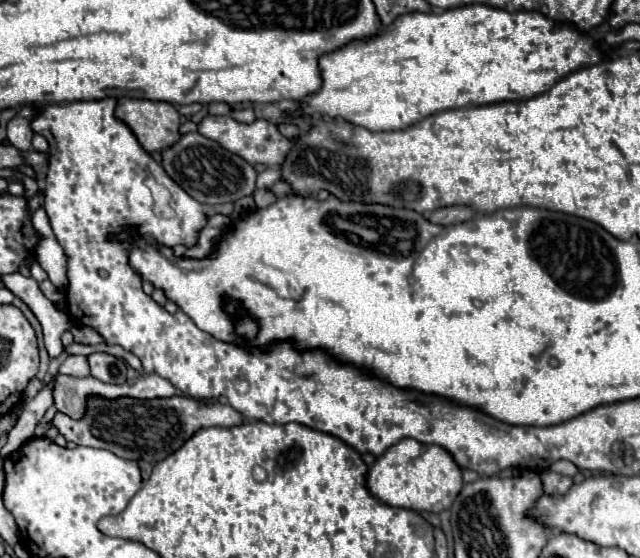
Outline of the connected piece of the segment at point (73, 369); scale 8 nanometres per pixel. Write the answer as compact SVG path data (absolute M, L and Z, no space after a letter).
M72 355L69 356L59 367L57 375L73 375L73 377L87 377L90 375L90 367L87 357Z

